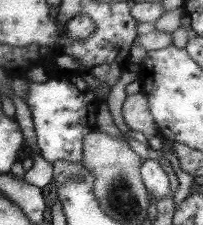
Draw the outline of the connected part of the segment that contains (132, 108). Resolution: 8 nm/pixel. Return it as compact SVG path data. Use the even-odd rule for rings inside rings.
M141 91L126 97L122 114L127 126L133 131L143 133L147 139L159 134L151 109L149 109L149 101Z

